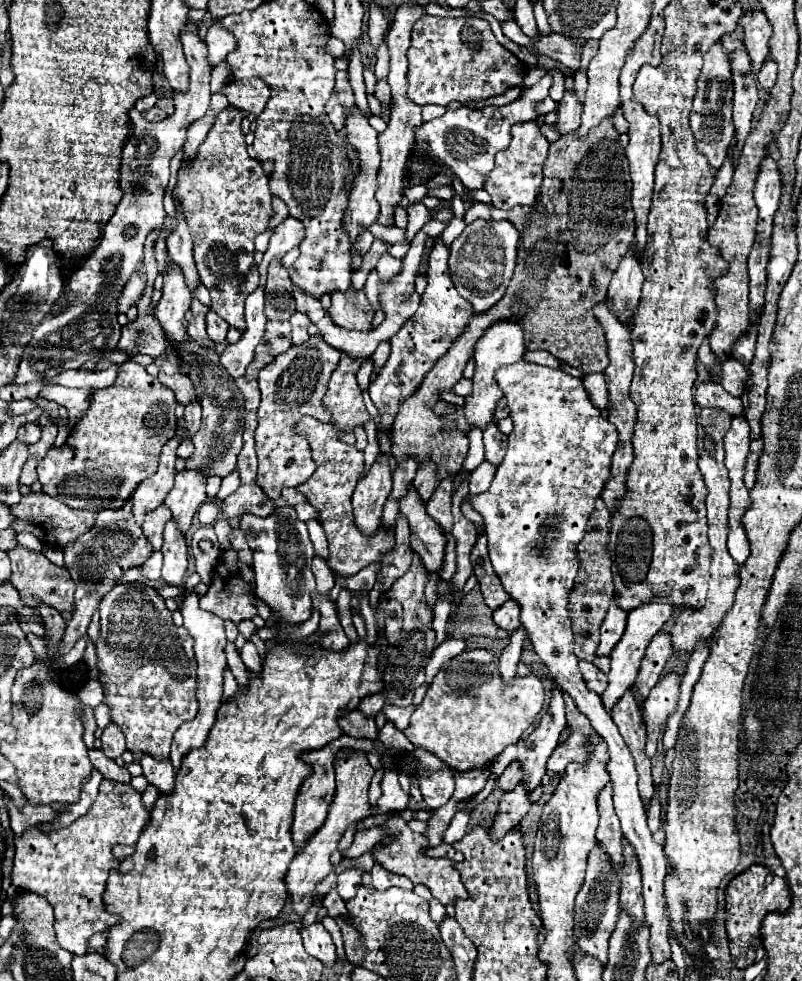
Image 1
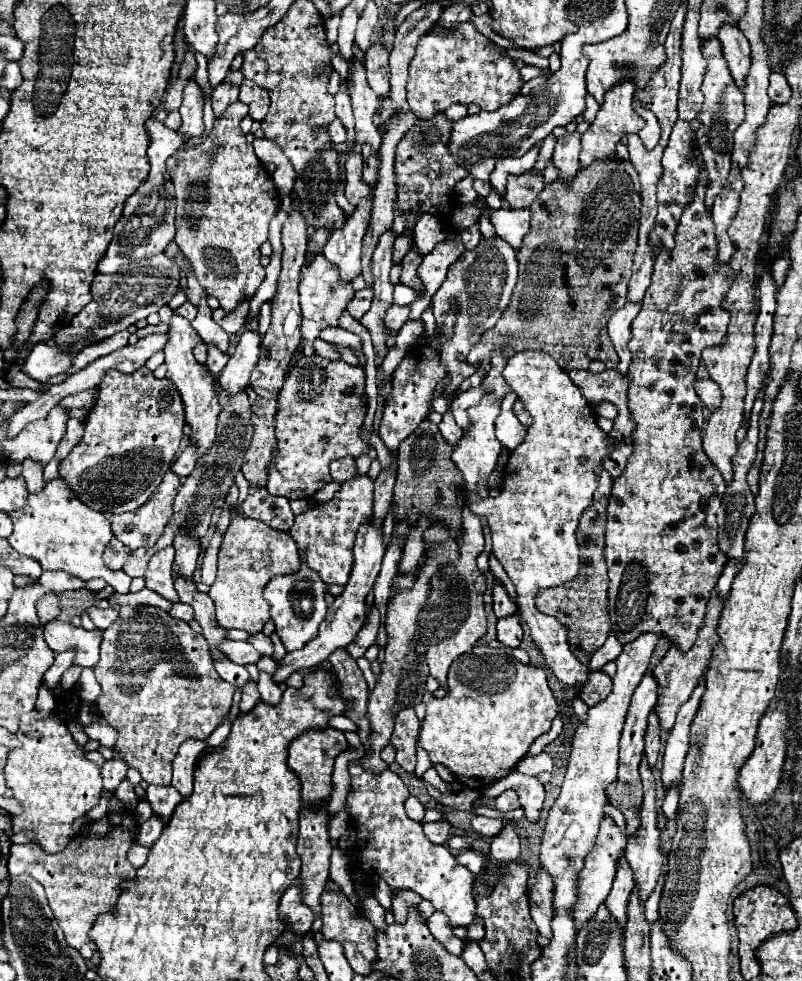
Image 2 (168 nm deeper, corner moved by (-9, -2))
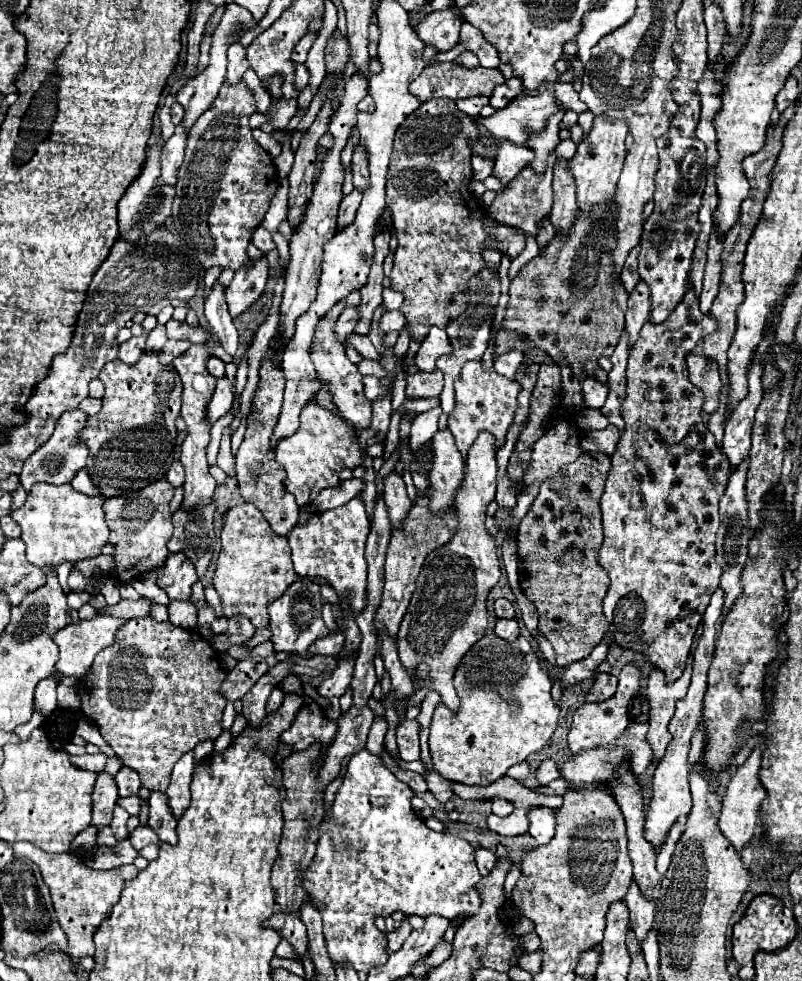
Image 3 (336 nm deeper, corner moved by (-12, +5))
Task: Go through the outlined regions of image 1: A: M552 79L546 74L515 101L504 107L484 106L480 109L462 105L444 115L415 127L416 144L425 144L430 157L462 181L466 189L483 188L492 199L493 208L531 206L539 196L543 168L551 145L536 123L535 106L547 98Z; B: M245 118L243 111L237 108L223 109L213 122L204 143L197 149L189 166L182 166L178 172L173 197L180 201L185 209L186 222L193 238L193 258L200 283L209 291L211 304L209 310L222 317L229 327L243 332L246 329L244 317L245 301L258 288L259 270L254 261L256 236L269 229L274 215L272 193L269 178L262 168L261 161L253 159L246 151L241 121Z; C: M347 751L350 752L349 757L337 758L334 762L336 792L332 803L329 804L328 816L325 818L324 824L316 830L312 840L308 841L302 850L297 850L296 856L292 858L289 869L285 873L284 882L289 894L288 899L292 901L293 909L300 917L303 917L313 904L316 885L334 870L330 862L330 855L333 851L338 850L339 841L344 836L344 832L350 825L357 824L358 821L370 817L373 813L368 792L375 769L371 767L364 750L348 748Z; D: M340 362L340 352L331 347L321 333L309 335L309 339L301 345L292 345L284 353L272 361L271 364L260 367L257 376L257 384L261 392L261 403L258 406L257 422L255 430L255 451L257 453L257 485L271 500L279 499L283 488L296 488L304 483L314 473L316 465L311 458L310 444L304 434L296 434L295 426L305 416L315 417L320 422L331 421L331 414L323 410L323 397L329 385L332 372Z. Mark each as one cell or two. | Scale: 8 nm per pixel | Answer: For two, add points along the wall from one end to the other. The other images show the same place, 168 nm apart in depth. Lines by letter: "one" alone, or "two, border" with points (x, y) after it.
A: two, border (535, 120), (516, 123), (510, 129), (510, 140), (494, 157), (483, 187)
B: one
C: one
D: one

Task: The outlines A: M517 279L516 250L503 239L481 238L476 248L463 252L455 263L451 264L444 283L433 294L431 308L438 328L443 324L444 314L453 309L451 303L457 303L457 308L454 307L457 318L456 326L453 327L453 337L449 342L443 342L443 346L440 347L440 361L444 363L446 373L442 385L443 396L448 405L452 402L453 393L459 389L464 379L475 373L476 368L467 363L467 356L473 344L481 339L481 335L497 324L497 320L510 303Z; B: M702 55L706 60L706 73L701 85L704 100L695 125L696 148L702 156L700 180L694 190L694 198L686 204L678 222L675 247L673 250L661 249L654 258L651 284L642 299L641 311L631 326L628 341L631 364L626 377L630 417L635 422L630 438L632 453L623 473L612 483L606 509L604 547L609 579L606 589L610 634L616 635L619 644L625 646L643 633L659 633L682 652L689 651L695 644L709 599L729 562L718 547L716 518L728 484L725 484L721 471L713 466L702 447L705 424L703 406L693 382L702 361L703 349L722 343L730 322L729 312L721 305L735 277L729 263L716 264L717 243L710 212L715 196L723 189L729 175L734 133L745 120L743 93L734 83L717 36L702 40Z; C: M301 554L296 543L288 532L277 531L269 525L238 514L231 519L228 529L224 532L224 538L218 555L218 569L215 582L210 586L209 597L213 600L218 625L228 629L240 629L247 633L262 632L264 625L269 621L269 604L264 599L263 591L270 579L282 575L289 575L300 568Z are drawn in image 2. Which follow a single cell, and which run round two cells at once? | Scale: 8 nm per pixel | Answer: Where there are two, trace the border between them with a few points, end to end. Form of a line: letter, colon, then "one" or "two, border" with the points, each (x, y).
A: one
B: two, border (703, 161), (707, 178), (703, 203), (710, 211)
C: one

